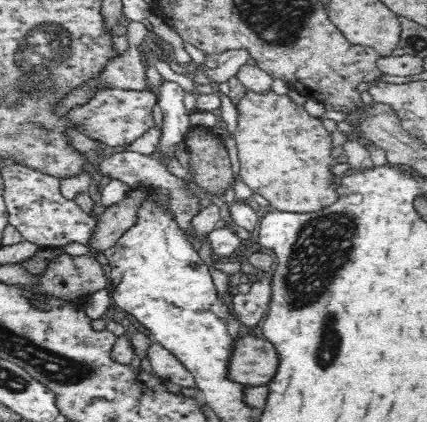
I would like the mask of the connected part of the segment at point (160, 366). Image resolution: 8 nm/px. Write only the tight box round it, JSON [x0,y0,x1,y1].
[145,340,199,390]

